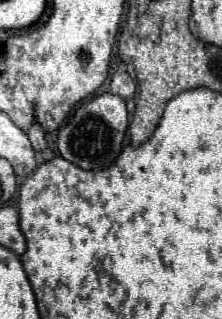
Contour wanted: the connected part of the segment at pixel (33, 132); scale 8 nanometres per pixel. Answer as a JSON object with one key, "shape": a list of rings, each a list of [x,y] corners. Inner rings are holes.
{"shape":[[[34,125],[34,127],[30,129],[30,133],[28,133],[28,137],[30,137],[30,143],[32,143],[32,147],[34,147],[34,151],[38,151],[38,153],[42,153],[42,151],[46,149],[46,139],[44,139],[44,133],[42,133],[42,129],[40,129],[38,125]]]}

